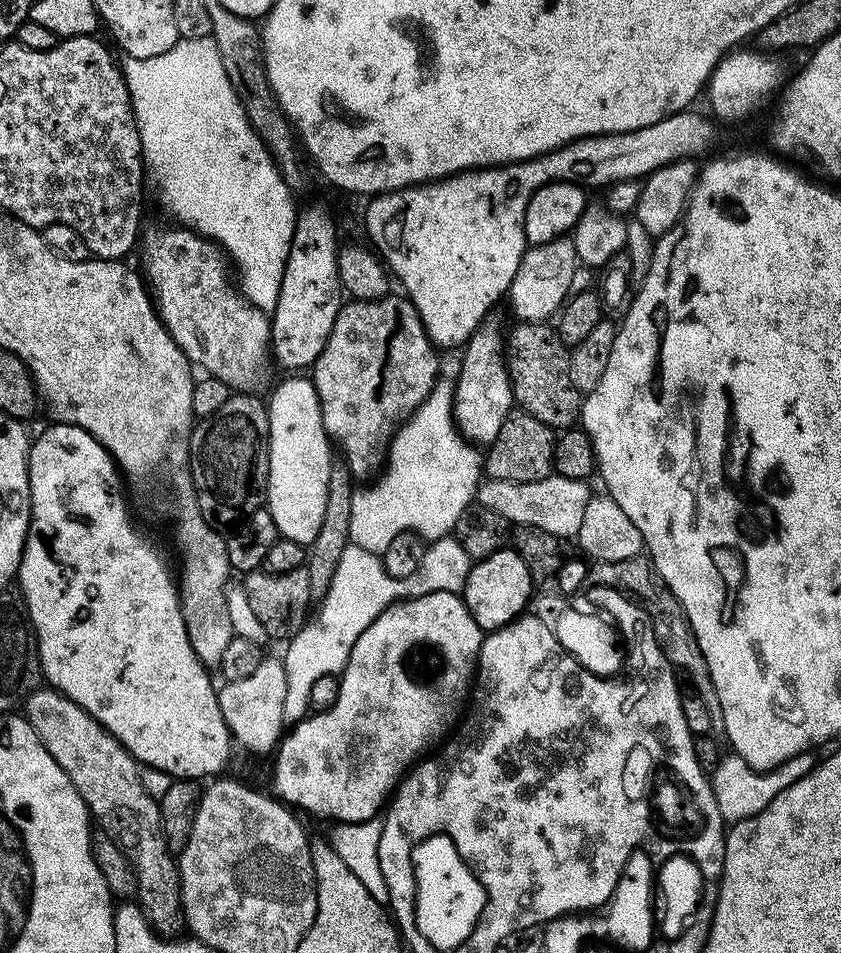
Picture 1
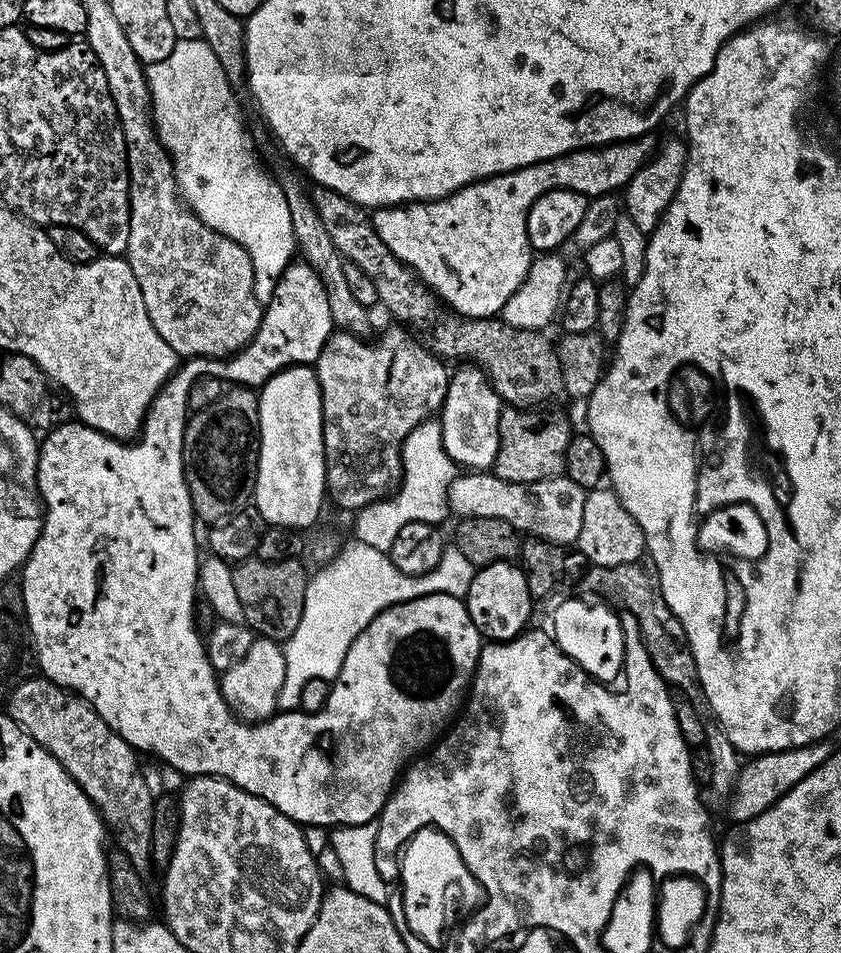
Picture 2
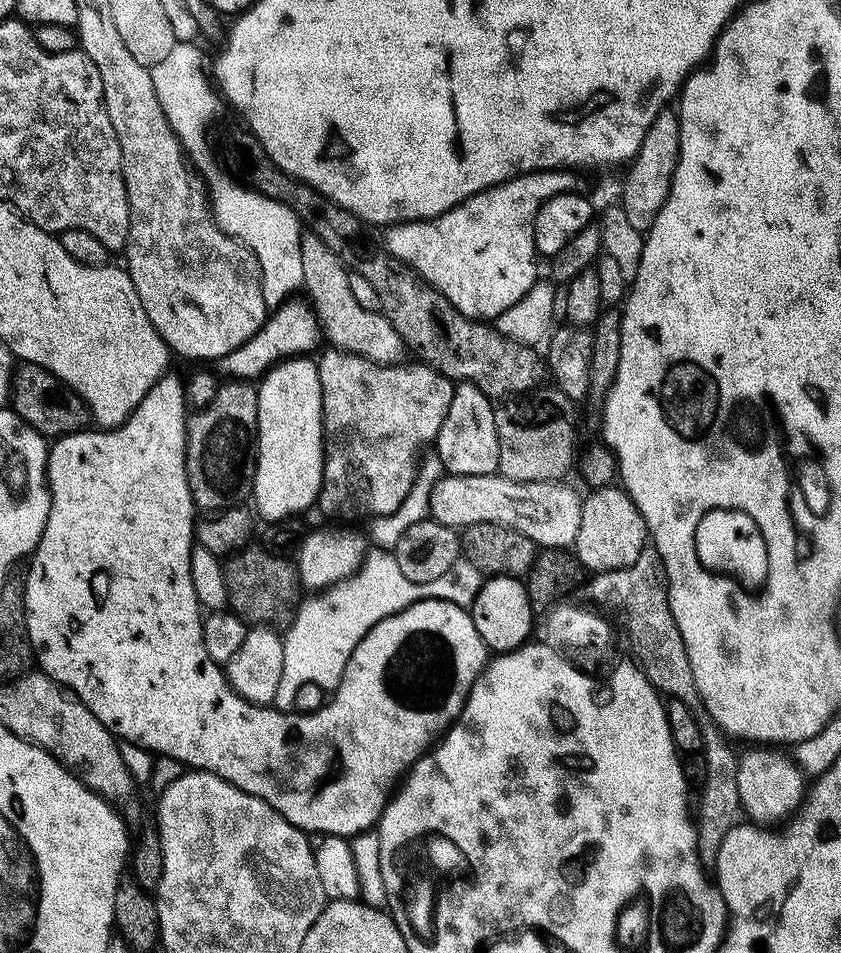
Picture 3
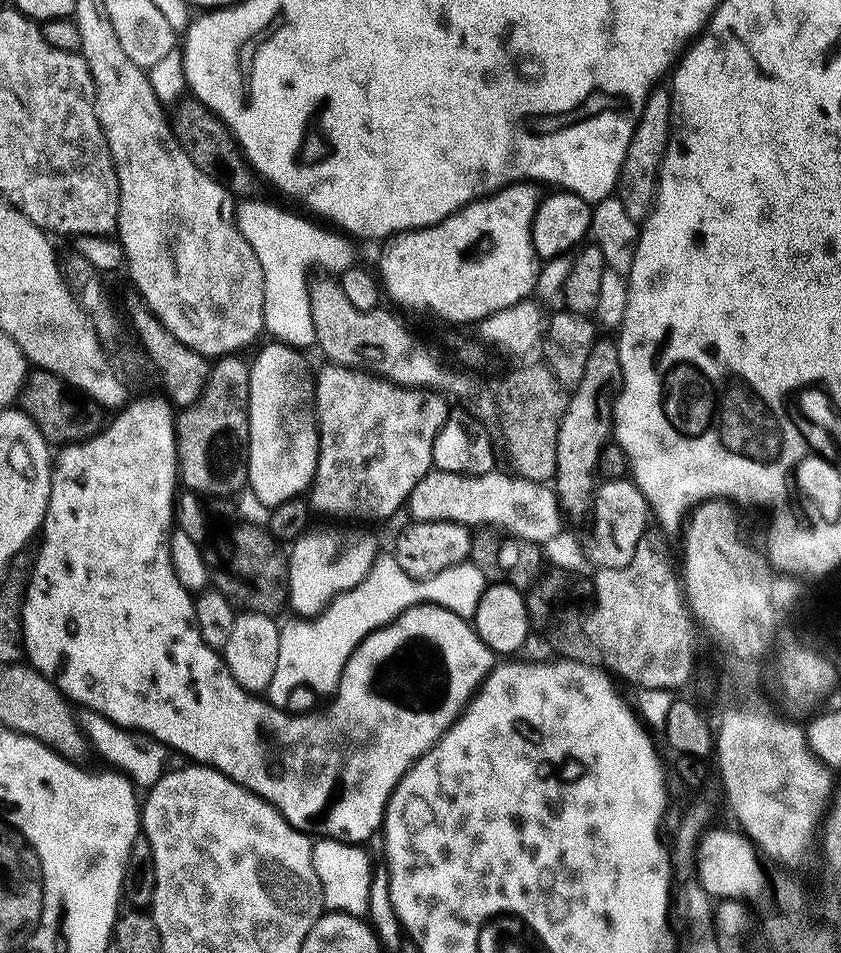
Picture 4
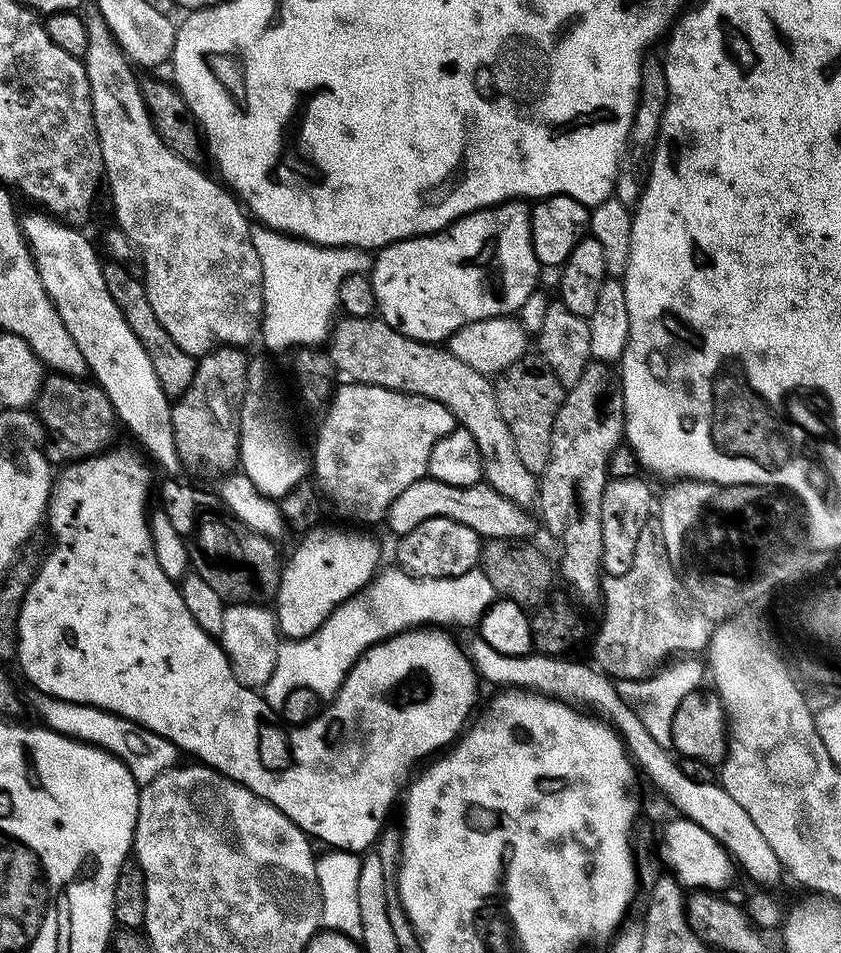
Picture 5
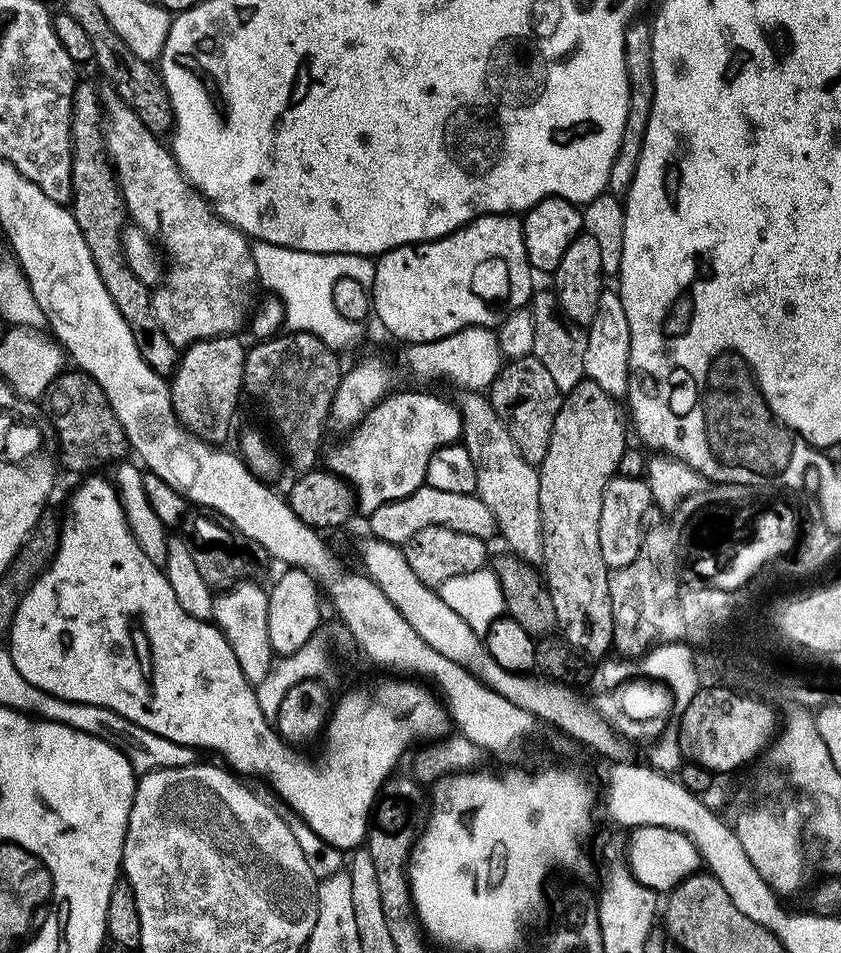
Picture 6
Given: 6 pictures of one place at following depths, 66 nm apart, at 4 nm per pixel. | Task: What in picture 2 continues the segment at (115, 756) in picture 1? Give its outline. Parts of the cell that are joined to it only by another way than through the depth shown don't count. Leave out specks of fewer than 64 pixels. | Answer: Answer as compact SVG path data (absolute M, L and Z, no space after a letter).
M33 675L30 680L23 680L17 684L13 692L9 692L6 697L6 711L14 722L18 722L38 746L42 746L51 756L78 782L78 786L90 798L90 802L100 811L107 831L116 839L115 847L121 852L125 852L130 858L130 862L136 868L147 869L151 861L151 828L152 828L152 808L154 803L154 793L148 785L148 780L144 777L144 772L140 769L138 753L123 740L114 729L92 709L75 692L54 683L53 680L45 678L43 675Z

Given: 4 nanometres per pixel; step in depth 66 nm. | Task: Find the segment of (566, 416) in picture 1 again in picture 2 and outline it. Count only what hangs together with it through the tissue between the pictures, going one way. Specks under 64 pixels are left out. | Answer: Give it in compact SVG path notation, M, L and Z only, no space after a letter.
M313 185L309 195L343 259L363 270L374 282L383 308L393 314L397 323L414 331L428 351L448 362L479 364L501 401L509 407L538 406L540 402L563 395L562 368L556 344L546 336L547 333L519 330L496 316L470 319L449 310L442 299L379 238L367 209L329 187Z

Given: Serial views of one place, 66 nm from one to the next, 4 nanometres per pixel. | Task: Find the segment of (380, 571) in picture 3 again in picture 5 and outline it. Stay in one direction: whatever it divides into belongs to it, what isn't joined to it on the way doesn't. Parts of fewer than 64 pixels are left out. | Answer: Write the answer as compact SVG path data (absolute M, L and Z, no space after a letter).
M399 566L391 567L385 567L372 577L363 598L353 598L338 605L326 618L326 622L318 626L318 630L301 640L285 639L281 643L274 674L270 674L270 682L266 682L262 689L264 700L273 710L283 709L286 694L295 688L310 690L317 698L335 696L348 672L367 648L373 648L381 640L403 632L409 626L420 626L425 622L433 622L438 626L448 623L479 625L484 611L498 596L481 570L473 570L454 578L421 580L409 576Z

